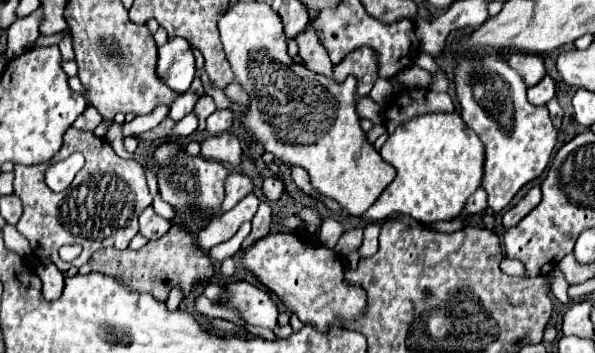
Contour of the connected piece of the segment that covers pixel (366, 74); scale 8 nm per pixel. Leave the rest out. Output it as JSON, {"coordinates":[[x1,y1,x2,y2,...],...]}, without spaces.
{"coordinates":[[359,48,347,54,337,66,333,66,333,80,337,84,341,84,341,80,347,76,357,78,357,96,369,96,369,90,379,78,375,54,371,48]]}

